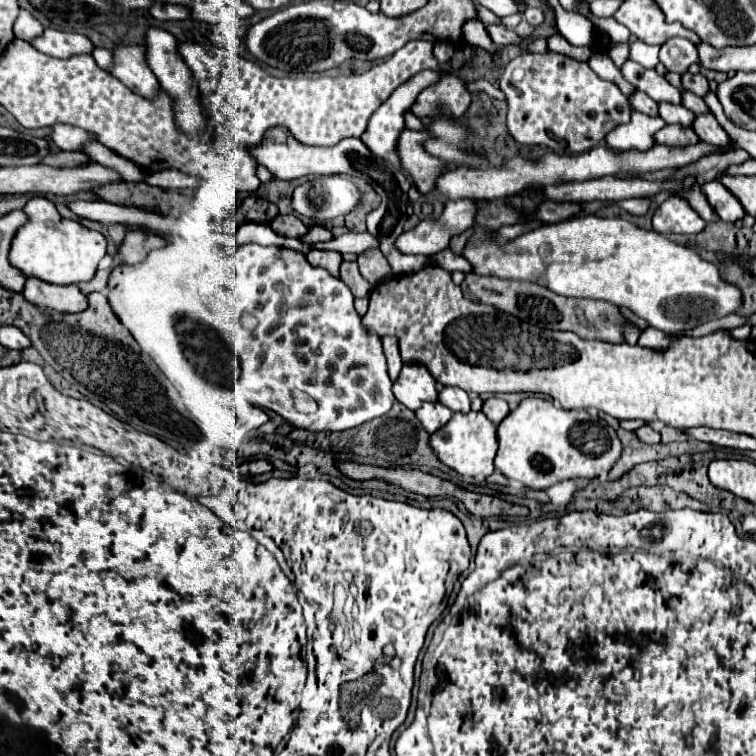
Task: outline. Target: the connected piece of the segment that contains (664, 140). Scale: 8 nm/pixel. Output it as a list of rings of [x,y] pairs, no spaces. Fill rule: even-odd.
[[[665,125],[663,129],[659,129],[659,133],[655,133],[653,139],[657,143],[669,145],[669,147],[687,147],[687,145],[693,145],[699,141],[695,131],[683,129],[683,125]]]

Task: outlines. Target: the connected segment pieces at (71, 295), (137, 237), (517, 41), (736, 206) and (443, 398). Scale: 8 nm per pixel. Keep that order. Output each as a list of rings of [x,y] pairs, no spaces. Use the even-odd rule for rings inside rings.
[[[27,279],[23,297],[49,315],[81,313],[81,309],[87,309],[87,297],[79,291],[77,285],[59,287],[39,279]]]
[[[137,229],[137,231],[129,231],[125,235],[125,239],[119,245],[117,253],[121,255],[121,263],[135,265],[139,261],[145,261],[147,253],[151,249],[159,249],[159,247],[165,247],[165,245],[167,245],[167,241],[163,237],[157,237],[153,233]]]
[[[487,25],[487,33],[495,45],[521,45],[521,37],[503,25]]]
[[[709,181],[701,187],[701,191],[705,193],[709,205],[713,207],[713,211],[717,213],[717,217],[721,221],[727,221],[727,223],[735,223],[737,219],[743,219],[745,217],[745,209],[741,207],[741,203],[731,197],[731,193],[727,193],[727,189],[717,181]]]
[[[443,387],[439,391],[439,401],[445,407],[453,409],[453,411],[461,411],[461,413],[469,413],[471,411],[469,395],[463,389],[459,389],[459,387]]]

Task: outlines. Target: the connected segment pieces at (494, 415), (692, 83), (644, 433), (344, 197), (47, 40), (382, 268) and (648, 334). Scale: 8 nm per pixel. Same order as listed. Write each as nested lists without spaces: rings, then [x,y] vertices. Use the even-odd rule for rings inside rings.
[[[493,397],[493,399],[487,399],[487,401],[483,403],[483,413],[485,413],[495,425],[499,425],[499,421],[503,421],[503,417],[507,417],[509,405],[507,405],[503,399]]]
[[[685,73],[683,77],[681,77],[681,81],[683,81],[683,87],[685,89],[689,89],[689,91],[693,91],[695,95],[699,95],[699,97],[705,97],[707,95],[707,91],[709,91],[709,81],[703,77],[703,75],[691,75],[691,73]]]
[[[643,425],[643,427],[637,429],[635,433],[639,435],[639,439],[641,439],[643,443],[659,443],[659,433],[653,431],[649,425]]]
[[[327,175],[301,183],[293,193],[291,207],[297,217],[305,217],[313,223],[327,223],[355,211],[361,197],[363,193],[349,177]]]
[[[45,29],[41,37],[31,41],[31,45],[39,51],[43,51],[49,57],[57,59],[69,59],[79,53],[91,53],[93,43],[79,33],[65,33],[65,31],[55,31],[55,29]]]
[[[367,249],[365,253],[361,253],[361,255],[357,257],[357,263],[359,263],[361,275],[363,275],[373,287],[379,285],[381,279],[391,277],[391,267],[389,267],[387,259],[381,255],[379,249]]]
[[[649,327],[647,331],[641,333],[639,345],[647,347],[647,349],[661,349],[663,351],[663,349],[667,349],[667,345],[671,345],[671,335],[665,333],[665,331]]]

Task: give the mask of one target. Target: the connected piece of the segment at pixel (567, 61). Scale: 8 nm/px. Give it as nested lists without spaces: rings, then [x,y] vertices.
[[[527,53],[515,57],[503,71],[499,89],[507,95],[507,125],[515,141],[523,145],[545,145],[559,153],[585,153],[599,145],[605,135],[631,117],[629,99],[619,91],[617,85],[601,79],[587,63],[571,59],[559,53]]]

